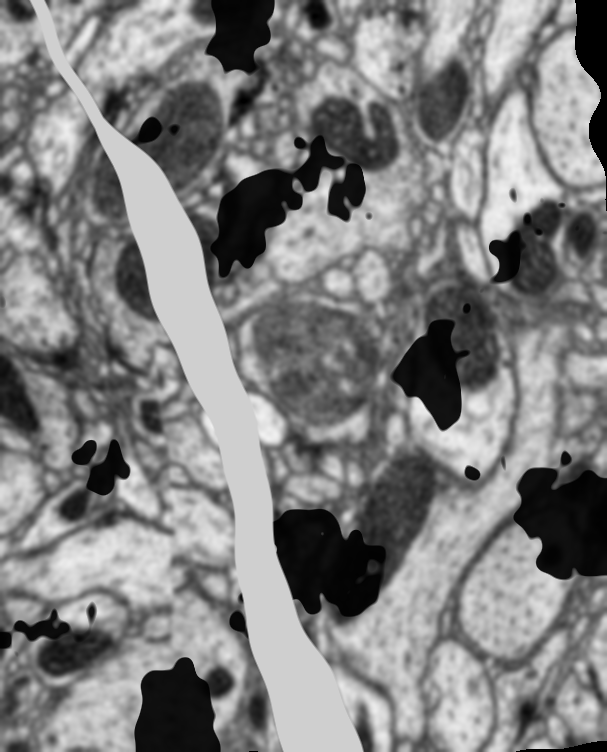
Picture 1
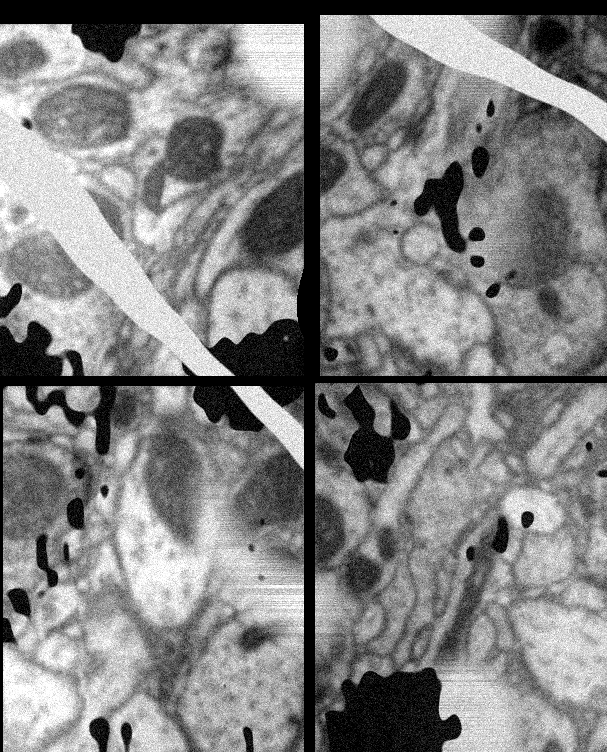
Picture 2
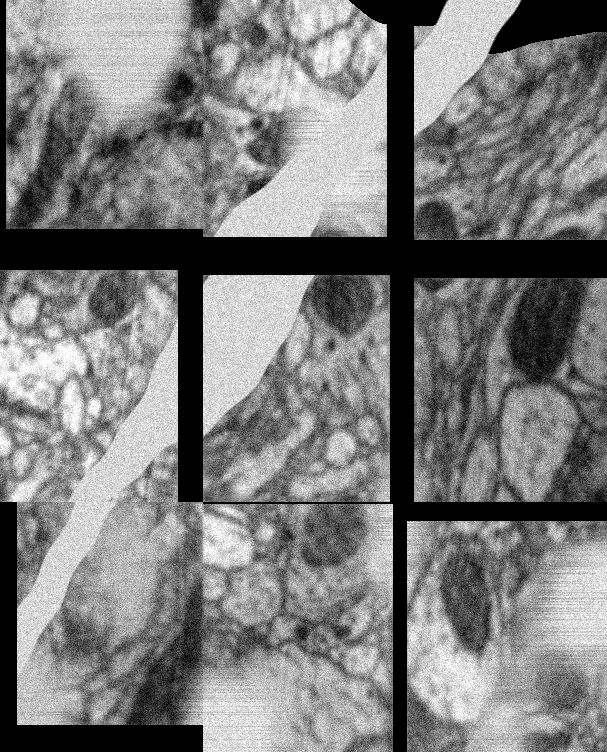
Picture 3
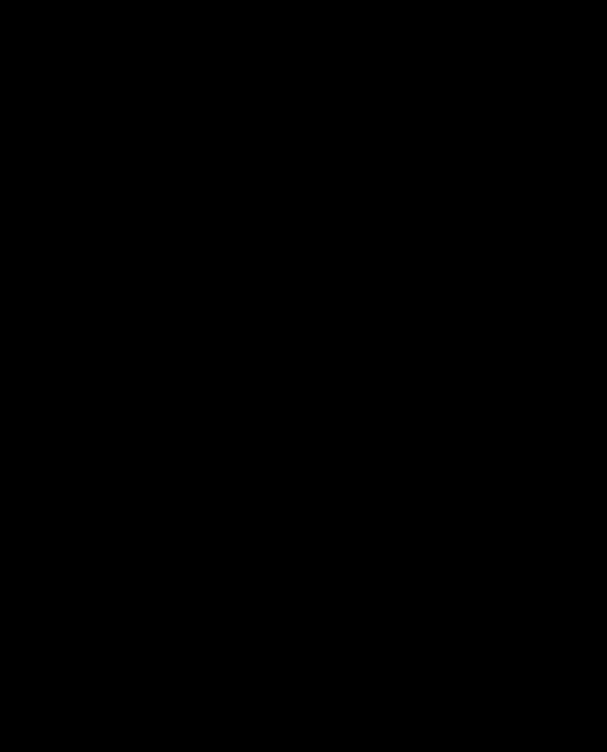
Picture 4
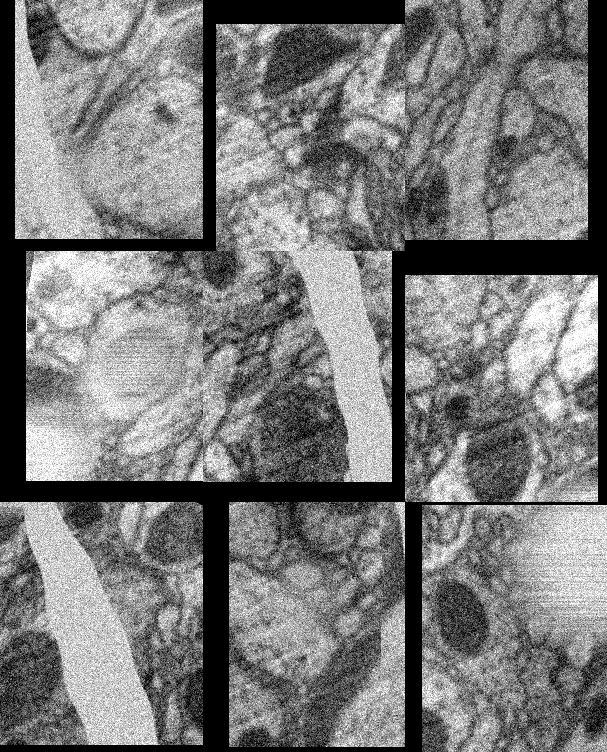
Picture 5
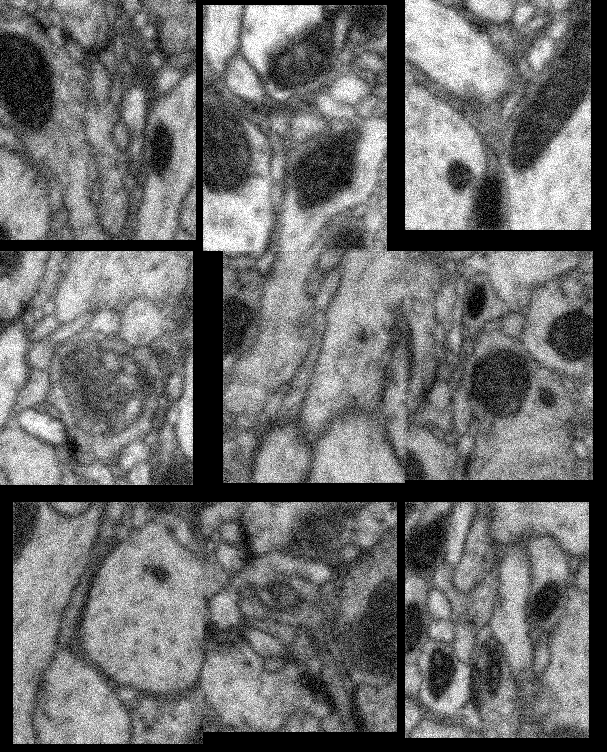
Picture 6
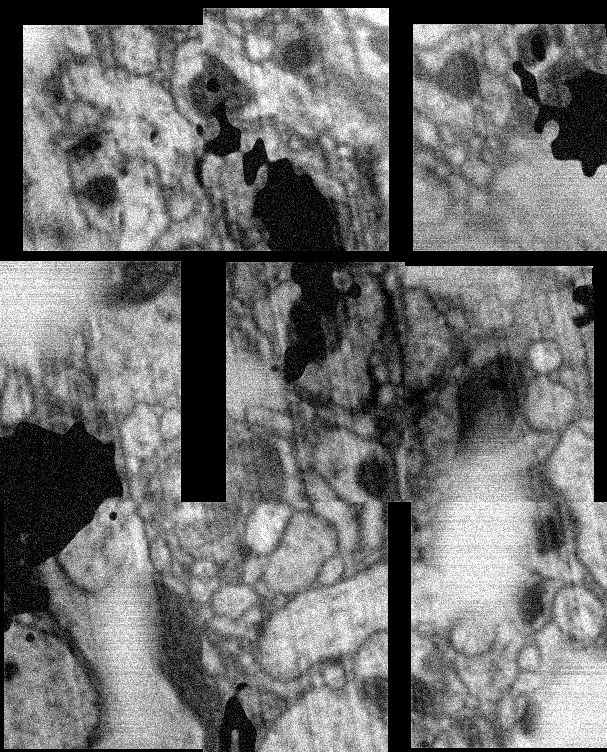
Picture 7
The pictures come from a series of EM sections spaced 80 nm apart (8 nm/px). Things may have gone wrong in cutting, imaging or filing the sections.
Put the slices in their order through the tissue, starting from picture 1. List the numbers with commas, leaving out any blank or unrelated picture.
1, 7, 6, 5, 2, 3

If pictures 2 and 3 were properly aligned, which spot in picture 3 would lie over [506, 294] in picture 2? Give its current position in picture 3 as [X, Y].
[96, 336]

